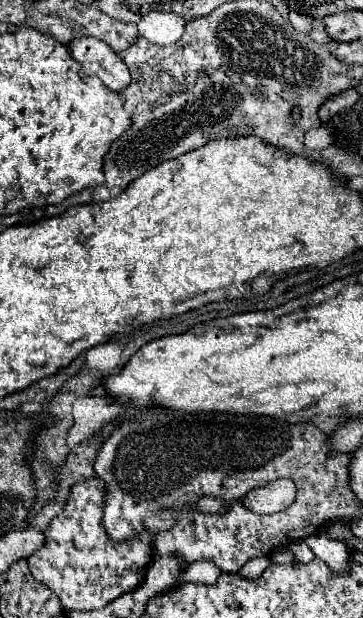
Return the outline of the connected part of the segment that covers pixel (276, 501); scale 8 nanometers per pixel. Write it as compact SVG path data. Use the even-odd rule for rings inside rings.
M278 479L264 487L252 489L244 497L244 505L254 513L278 513L292 505L296 499L296 485L292 479Z

